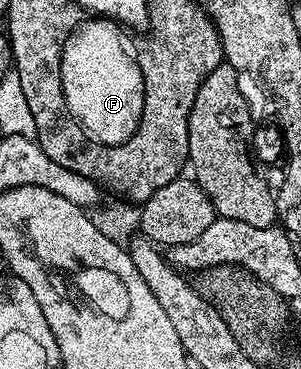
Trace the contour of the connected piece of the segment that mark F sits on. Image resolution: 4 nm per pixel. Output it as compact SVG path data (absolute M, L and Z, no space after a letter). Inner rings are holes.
M105 16L86 19L75 27L63 46L62 90L70 114L92 141L119 146L136 133L144 110L143 69L134 44Z

